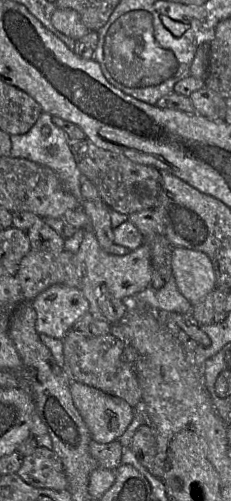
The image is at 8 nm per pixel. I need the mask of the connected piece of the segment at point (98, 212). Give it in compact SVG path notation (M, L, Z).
M83 200L81 207L90 218L91 229L100 247L108 252L114 244L111 209L102 200Z

